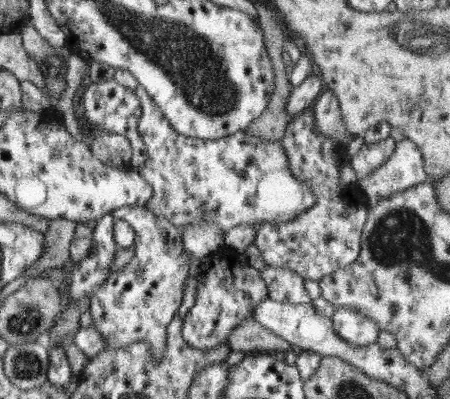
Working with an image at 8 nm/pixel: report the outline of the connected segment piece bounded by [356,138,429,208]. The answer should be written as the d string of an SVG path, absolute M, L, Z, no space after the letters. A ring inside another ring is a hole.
M404 138L396 142L390 158L368 176L359 179L356 186L362 190L371 208L378 198L390 197L426 180L429 176L421 150L412 140Z

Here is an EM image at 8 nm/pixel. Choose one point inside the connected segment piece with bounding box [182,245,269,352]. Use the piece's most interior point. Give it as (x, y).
(228, 289)

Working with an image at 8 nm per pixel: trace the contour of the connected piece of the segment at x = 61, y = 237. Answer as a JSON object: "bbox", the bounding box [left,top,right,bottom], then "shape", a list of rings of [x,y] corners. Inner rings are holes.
{"bbox":[22,219,77,277],"shape":[[[55,219],[50,222],[44,236],[44,254],[38,262],[34,262],[22,276],[34,277],[37,273],[54,268],[64,268],[70,262],[68,248],[74,238],[77,223],[65,219]]]}

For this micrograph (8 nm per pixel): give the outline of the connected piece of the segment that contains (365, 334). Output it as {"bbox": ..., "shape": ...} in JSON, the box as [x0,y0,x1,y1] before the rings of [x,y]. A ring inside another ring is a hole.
{"bbox":[332,308,381,347],"shape":[[[335,308],[332,316],[336,332],[352,345],[366,347],[376,343],[381,330],[378,323],[370,317],[354,313],[347,308]]]}

